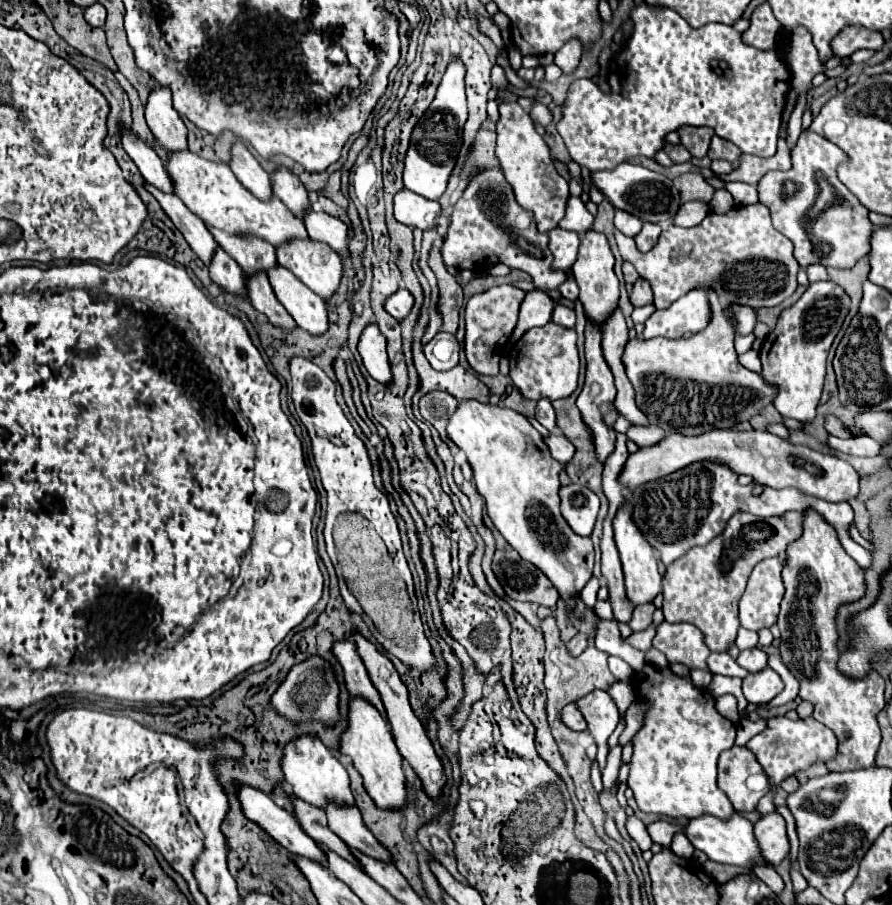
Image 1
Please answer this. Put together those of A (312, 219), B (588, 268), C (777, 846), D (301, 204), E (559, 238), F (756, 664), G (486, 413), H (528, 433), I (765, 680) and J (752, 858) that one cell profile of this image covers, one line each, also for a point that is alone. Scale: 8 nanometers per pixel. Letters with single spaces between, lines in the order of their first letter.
A
B
C
D
E
F
G H
I
J

